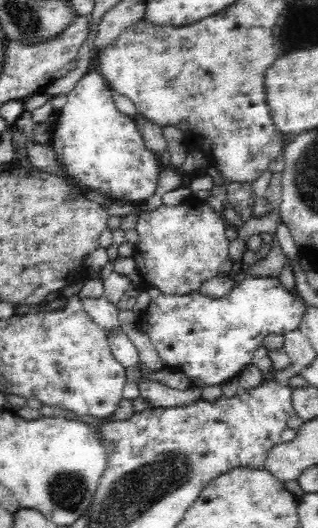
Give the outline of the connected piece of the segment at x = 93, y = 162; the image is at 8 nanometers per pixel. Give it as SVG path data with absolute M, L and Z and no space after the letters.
M97 70L87 71L76 83L75 87L67 93L67 102L59 111L59 118L52 127L52 141L49 144L55 151L55 156L62 171L57 174L66 179L78 194L89 194L91 190L104 194L107 197L119 199L119 202L129 202L139 206L157 190L159 173L163 169L160 164L160 154L153 153L143 144L143 137L133 118L123 114L116 107L113 100L114 90L104 80Z

